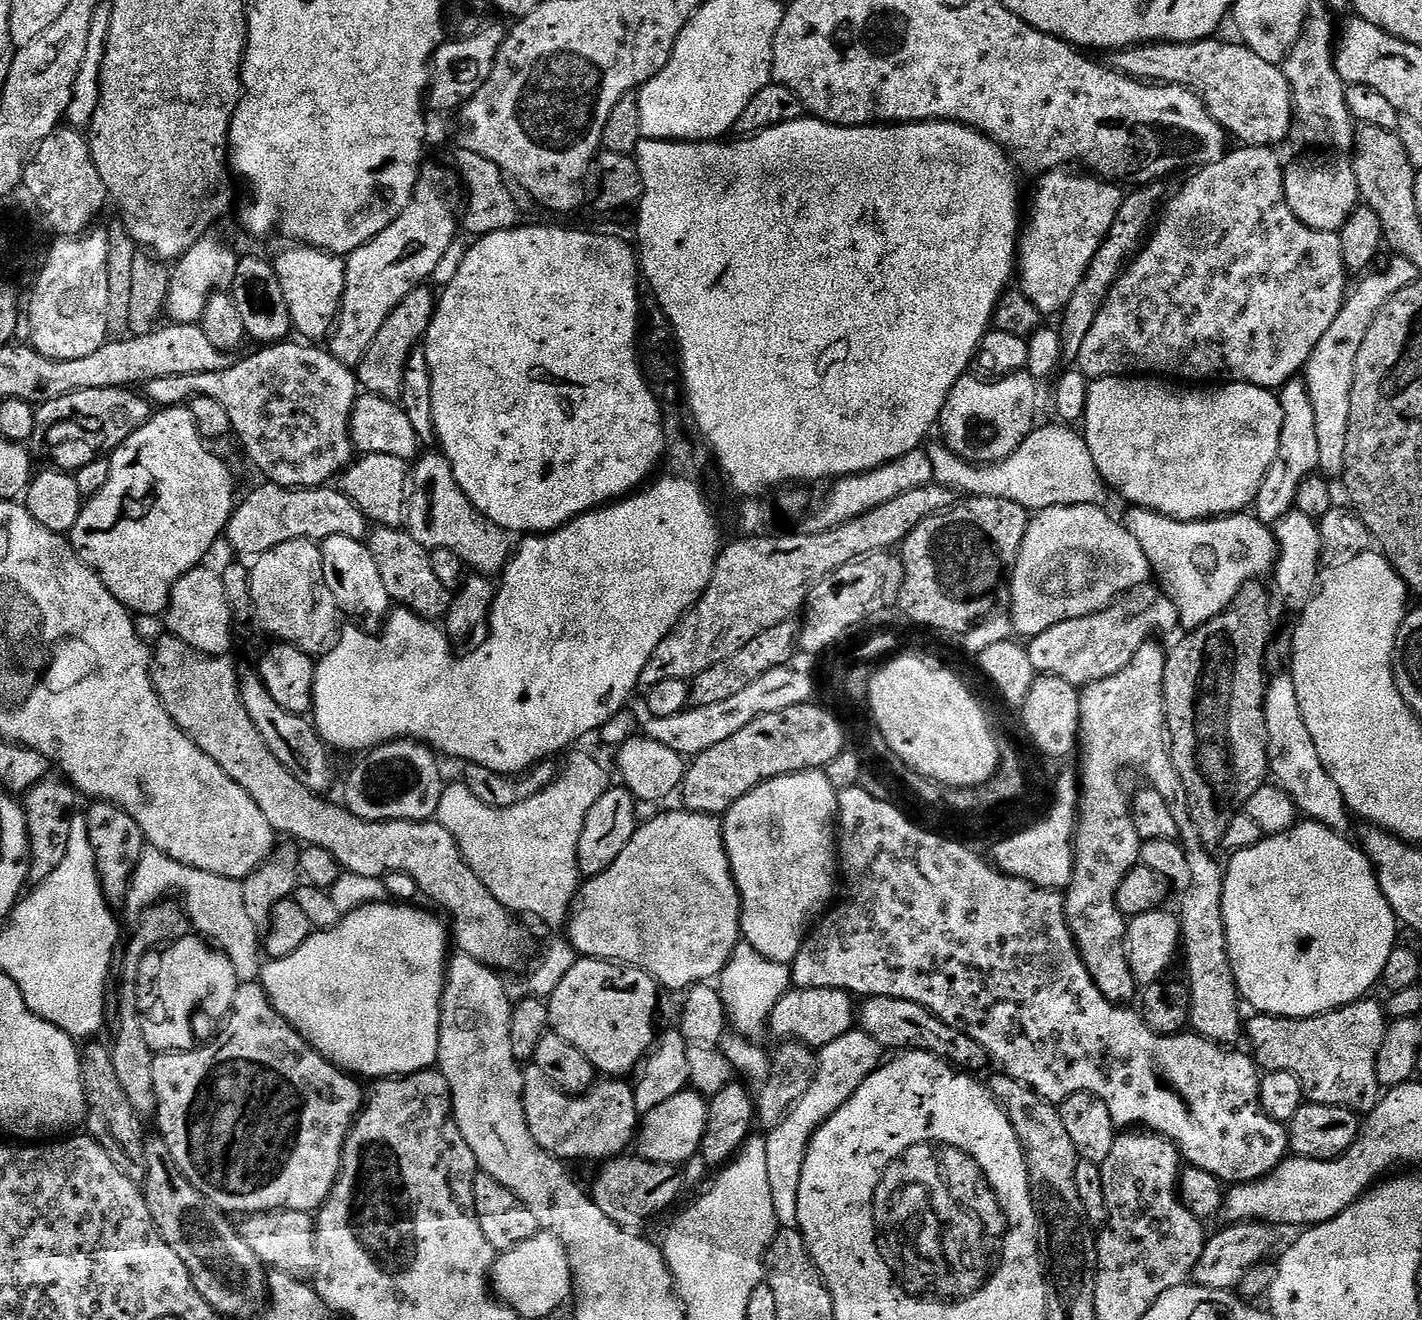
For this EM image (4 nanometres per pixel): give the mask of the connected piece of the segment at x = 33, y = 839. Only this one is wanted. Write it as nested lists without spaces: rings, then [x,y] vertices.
[[[60,774],[44,776],[37,784],[30,786],[23,793],[22,807],[26,818],[28,831],[28,859],[30,861],[30,876],[33,881],[44,880],[55,868],[62,858],[66,858],[66,845],[70,843],[70,826],[77,793],[67,779]]]

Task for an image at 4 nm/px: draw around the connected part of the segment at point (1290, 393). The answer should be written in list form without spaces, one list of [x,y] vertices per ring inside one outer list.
[[[1302,378],[1287,380],[1278,390],[1282,406],[1282,438],[1278,438],[1278,454],[1258,486],[1254,515],[1263,524],[1274,526],[1282,517],[1293,511],[1298,498],[1298,486],[1319,469],[1318,421],[1314,418],[1314,405],[1310,402],[1310,390]]]

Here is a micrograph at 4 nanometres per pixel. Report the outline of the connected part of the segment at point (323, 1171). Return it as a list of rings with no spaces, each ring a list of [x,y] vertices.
[[[259,982],[237,983],[228,1018],[228,1025],[225,1026],[224,1033],[217,1038],[216,1044],[208,1044],[205,1048],[197,1046],[190,1052],[161,1052],[153,1055],[154,1094],[156,1095],[154,1123],[160,1127],[157,1128],[159,1135],[164,1137],[170,1154],[174,1154],[174,1162],[180,1167],[180,1173],[222,1213],[244,1212],[240,1214],[251,1214],[253,1212],[278,1212],[281,1210],[315,1213],[324,1205],[326,1198],[336,1184],[336,1179],[340,1173],[340,1156],[344,1153],[344,1143],[348,1137],[348,1131],[352,1129],[361,1108],[364,1106],[365,1089],[363,1087],[360,1089],[361,1081],[357,1077],[333,1066],[322,1053],[315,1052],[292,1029],[290,1022],[286,1022],[286,1018],[282,1018],[282,1014],[278,1014],[278,1010],[272,1008],[272,1003],[263,984]]]

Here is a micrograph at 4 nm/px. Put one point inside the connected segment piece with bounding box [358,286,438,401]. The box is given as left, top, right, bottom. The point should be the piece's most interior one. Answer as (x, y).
(381, 369)

